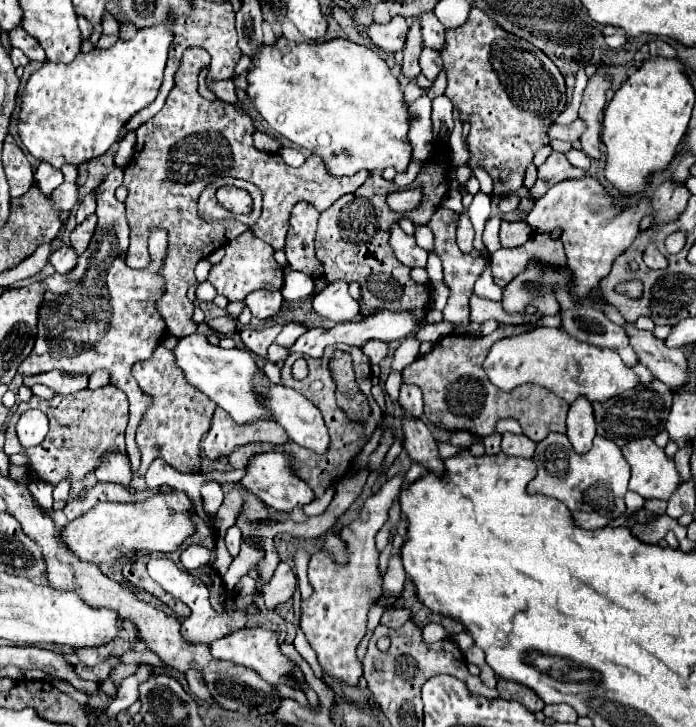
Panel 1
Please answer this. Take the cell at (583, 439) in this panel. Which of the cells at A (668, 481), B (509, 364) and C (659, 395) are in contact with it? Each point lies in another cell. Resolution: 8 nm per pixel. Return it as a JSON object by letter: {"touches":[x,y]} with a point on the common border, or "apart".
{"A":"apart","B":{"touches":[579,398]},"C":{"touches":[594,418]}}

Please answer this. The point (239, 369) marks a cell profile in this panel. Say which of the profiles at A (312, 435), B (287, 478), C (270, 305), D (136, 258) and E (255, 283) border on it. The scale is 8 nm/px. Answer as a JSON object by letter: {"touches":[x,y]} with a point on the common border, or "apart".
{"A":{"touches":[268,405]},"B":"apart","C":"apart","D":{"touches":[187,335]},"E":"apart"}

